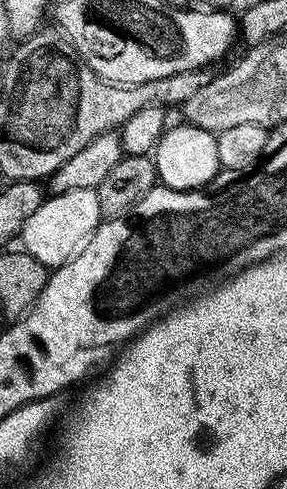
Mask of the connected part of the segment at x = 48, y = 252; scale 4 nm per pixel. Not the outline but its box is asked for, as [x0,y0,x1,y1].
[21,188,101,267]

